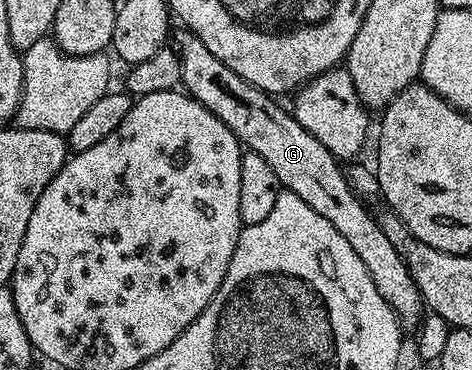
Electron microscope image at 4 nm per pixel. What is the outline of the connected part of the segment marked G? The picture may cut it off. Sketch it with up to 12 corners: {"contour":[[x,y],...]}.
{"contour":[[178,29],[184,93],[359,252],[402,327],[427,307],[342,163]]}

